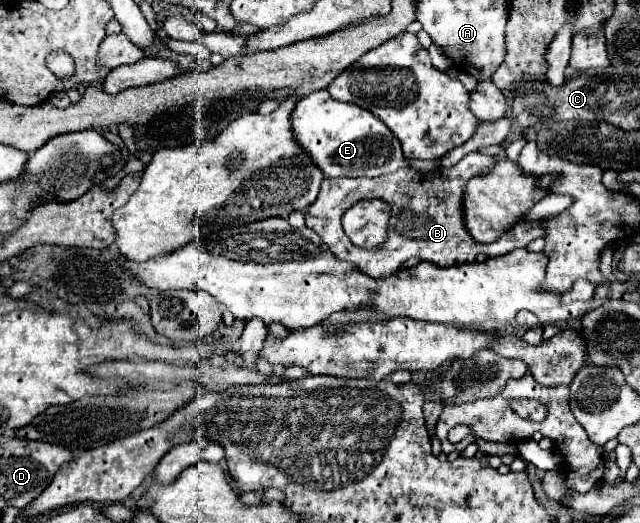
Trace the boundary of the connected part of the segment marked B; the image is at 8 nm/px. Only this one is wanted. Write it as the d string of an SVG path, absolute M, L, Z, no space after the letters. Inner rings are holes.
M479 152L467 154L463 160L459 160L451 168L439 168L434 174L422 173L410 167L399 169L393 174L382 175L379 178L339 178L339 180L323 180L317 200L307 208L305 212L305 224L319 234L319 238L335 252L339 260L347 260L357 264L363 272L367 272L373 278L389 276L391 272L399 270L399 264L407 258L419 258L435 262L437 266L453 266L459 262L473 262L477 254L487 256L501 256L515 248L524 248L543 234L541 224L538 221L518 223L509 233L501 236L497 242L491 244L479 244L471 240L463 228L461 222L461 196L463 196L463 184L473 176L479 174L493 164L493 156L485 156ZM361 200L383 200L391 206L393 218L391 228L399 230L399 238L387 238L379 248L363 250L355 244L351 244L349 238L339 238L341 234L341 216L345 210L349 210L353 204Z

